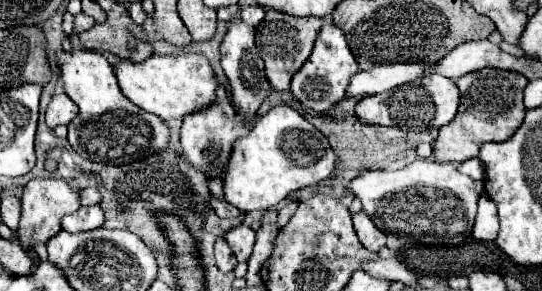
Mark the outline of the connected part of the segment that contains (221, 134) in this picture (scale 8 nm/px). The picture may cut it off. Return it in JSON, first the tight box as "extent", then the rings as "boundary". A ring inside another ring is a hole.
{"extent":[180,84,250,180],"boundary":[[[224,84],[218,86],[216,94],[218,94],[218,102],[214,106],[184,118],[182,132],[180,132],[180,142],[182,142],[186,162],[190,162],[196,170],[206,174],[206,178],[220,178],[222,180],[224,174],[226,174],[228,162],[230,162],[234,142],[238,138],[246,136],[250,132],[250,128],[242,120],[238,120],[236,112],[232,110]]]}

